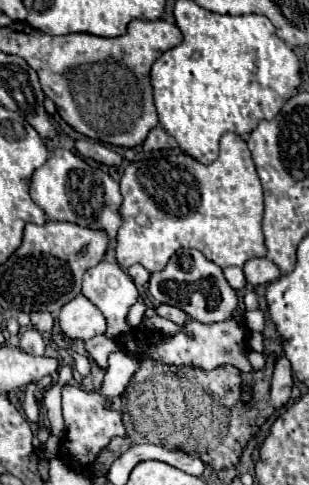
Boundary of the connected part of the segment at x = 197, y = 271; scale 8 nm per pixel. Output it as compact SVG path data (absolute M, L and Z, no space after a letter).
M181 248L179 252L175 252L165 270L151 276L149 292L157 302L177 306L183 312L187 312L193 320L199 320L203 324L231 320L231 316L235 316L237 312L239 302L237 292L227 284L223 270L195 248Z

